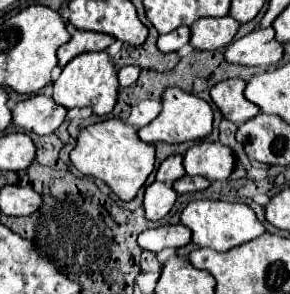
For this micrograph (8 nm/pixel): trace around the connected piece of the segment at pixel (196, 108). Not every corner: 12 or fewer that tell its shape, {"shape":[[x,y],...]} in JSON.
{"shape":[[166,89],[144,143],[186,143],[212,133],[212,107]]}

